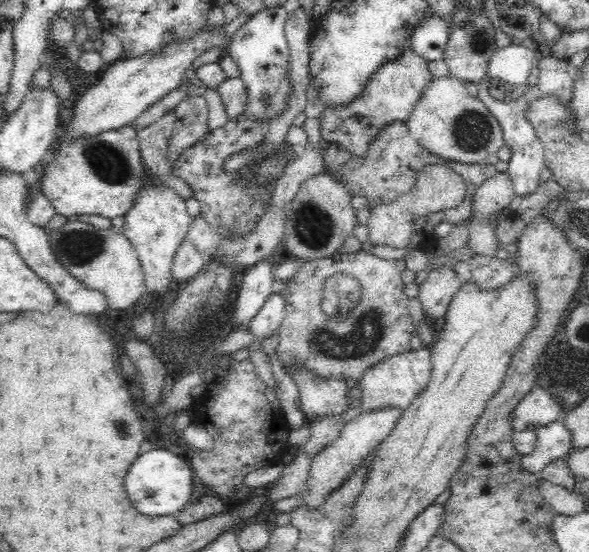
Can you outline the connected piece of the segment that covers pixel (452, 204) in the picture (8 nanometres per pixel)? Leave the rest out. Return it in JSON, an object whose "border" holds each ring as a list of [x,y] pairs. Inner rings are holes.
{"border":[[[433,163],[426,165],[418,175],[416,185],[407,193],[397,197],[393,203],[379,205],[370,211],[368,226],[371,243],[375,246],[391,246],[399,250],[409,250],[414,243],[415,216],[439,212],[446,208],[455,208],[465,199],[466,191],[464,179],[455,173],[449,164]]]}

